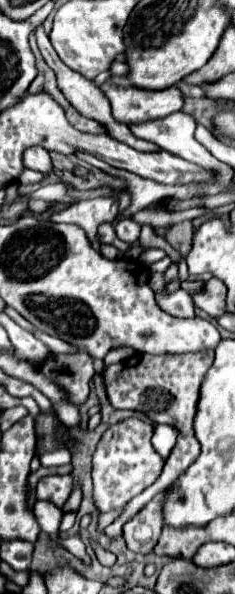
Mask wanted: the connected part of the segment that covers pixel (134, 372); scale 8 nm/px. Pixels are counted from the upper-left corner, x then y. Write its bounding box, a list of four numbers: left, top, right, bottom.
[102,350,214,538]

